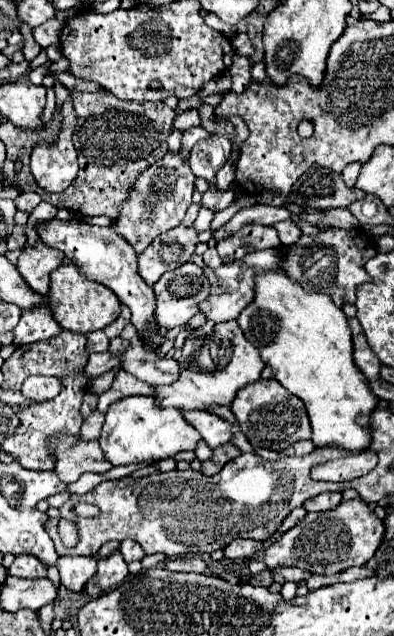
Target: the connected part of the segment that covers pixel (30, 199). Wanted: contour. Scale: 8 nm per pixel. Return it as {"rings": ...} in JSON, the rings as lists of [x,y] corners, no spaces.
{"rings":[[[20,193],[16,197],[16,207],[18,211],[26,211],[26,213],[32,213],[32,209],[40,203],[40,195],[38,193]]]}

